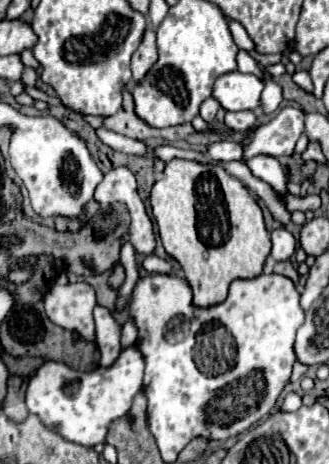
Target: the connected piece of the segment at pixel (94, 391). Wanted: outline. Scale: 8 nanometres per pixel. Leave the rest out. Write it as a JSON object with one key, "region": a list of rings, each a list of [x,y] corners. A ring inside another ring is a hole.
{"region":[[[135,346],[121,352],[119,360],[109,368],[97,368],[93,372],[77,372],[65,364],[45,362],[39,372],[39,384],[29,380],[25,392],[25,404],[29,414],[39,416],[41,424],[61,438],[89,446],[101,444],[111,420],[123,416],[133,402],[133,396],[141,390],[143,380],[143,356]]]}

